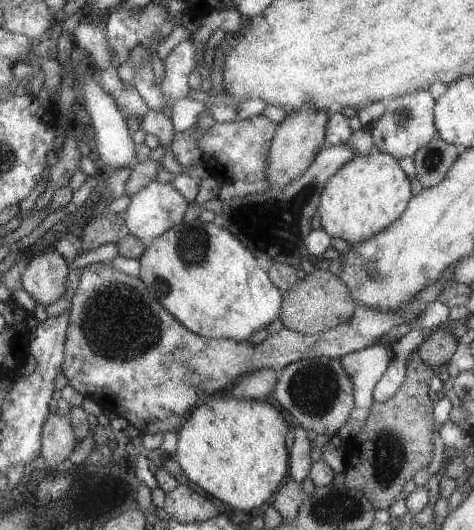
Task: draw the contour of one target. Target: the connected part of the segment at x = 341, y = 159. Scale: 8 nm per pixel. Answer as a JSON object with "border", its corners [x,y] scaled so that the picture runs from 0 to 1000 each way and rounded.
{"border":[[[730,274],[722,275],[686,275],[667,294],[660,309],[629,336],[608,343],[603,351],[582,351],[565,355],[559,362],[540,362],[540,366],[523,366],[523,370],[485,374],[477,381],[468,381],[468,392],[460,400],[451,415],[456,426],[481,434],[485,442],[498,445],[523,474],[559,504],[578,494],[601,496],[631,506],[633,496],[641,491],[656,489],[641,460],[641,449],[650,442],[650,434],[660,434],[654,415],[669,404],[675,379],[675,362],[688,349],[692,336],[705,330],[705,325],[749,298],[747,287]]]}

